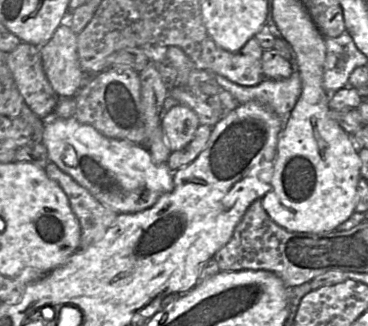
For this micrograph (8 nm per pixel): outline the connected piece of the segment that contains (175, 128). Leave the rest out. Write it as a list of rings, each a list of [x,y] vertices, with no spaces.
[[[179,104],[164,113],[160,125],[172,152],[183,149],[192,141],[200,123],[197,114],[190,107]]]

